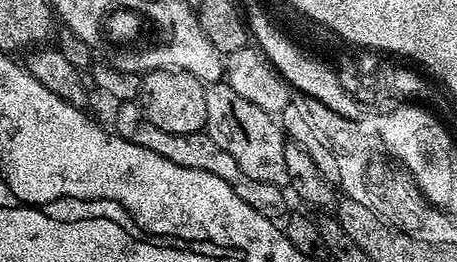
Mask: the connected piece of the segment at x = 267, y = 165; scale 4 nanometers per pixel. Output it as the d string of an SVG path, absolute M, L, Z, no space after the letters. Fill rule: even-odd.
M211 83L206 86L205 111L207 112L207 123L205 131L217 143L233 155L237 167L249 175L249 179L257 179L261 183L273 183L283 187L289 182L289 170L285 167L285 140L284 130L278 120L274 121L271 113L261 111L249 99L237 95L233 87L226 83Z

